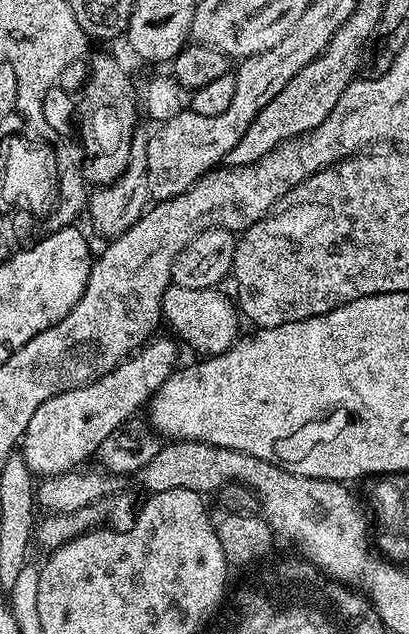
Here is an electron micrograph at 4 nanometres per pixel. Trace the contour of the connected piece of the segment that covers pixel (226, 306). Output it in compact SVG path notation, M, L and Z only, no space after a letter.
M172 284L163 295L163 320L171 323L172 330L176 332L174 335L184 345L187 343L193 351L203 352L199 354L204 357L220 356L241 336L241 331L239 332L241 313L236 301L228 293L227 296L219 288L189 290Z

